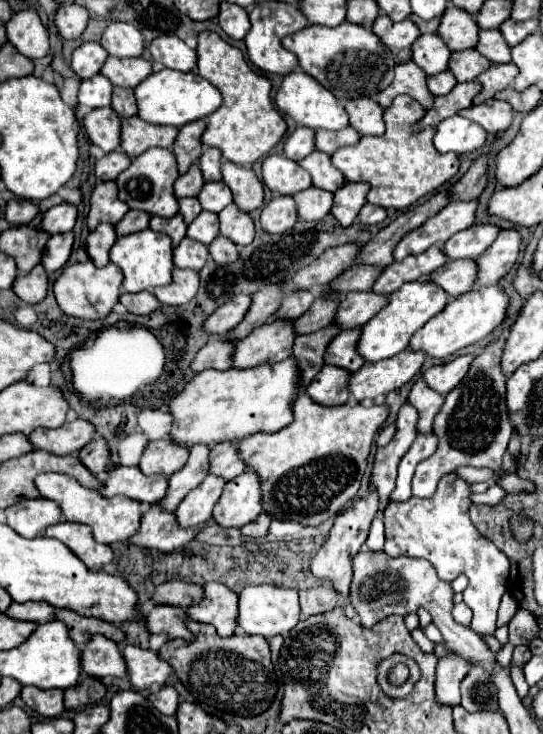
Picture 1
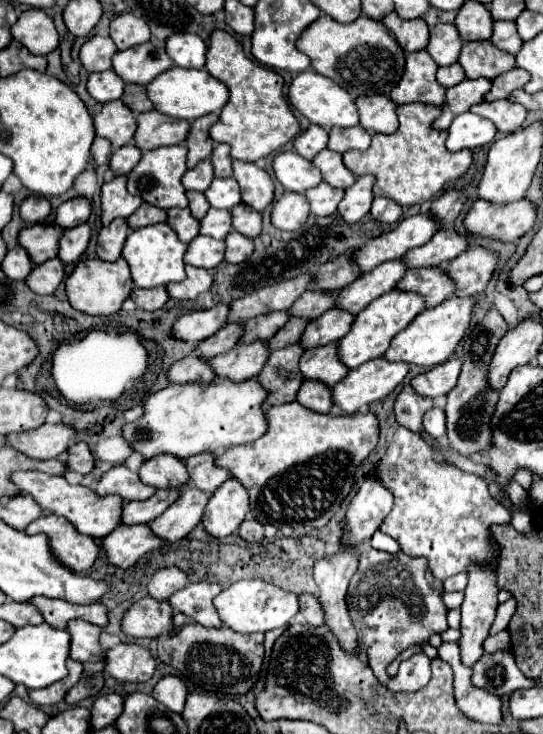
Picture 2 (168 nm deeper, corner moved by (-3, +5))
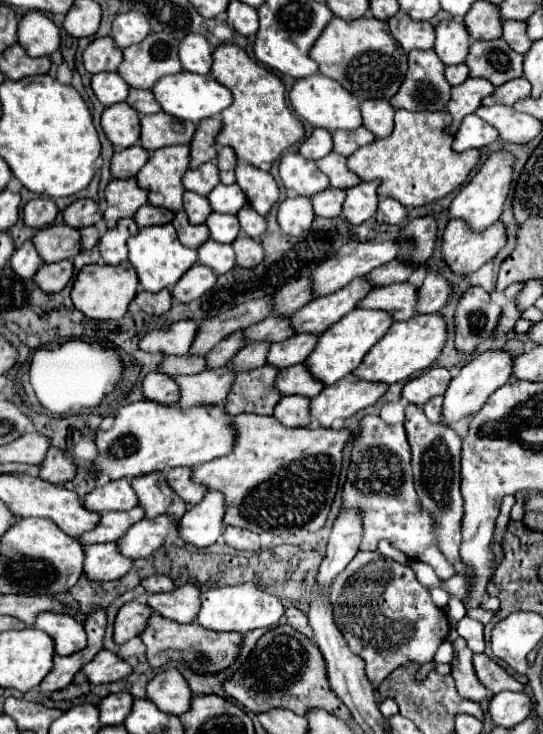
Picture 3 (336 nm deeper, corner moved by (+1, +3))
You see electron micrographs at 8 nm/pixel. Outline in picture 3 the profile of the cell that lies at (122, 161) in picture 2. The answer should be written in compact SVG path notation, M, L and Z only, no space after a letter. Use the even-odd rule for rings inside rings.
M132 145L128 149L114 151L112 165L110 165L112 177L116 177L116 179L134 177L144 167L146 161L148 161L148 151L140 145ZM114 173L118 173L118 175L114 175Z

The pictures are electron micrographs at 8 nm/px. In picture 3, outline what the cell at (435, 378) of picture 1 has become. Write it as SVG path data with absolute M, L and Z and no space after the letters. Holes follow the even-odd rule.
M444 367L428 369L420 377L414 377L404 385L402 397L414 405L424 405L428 399L432 399L436 395L444 395L450 379L452 379L450 371Z

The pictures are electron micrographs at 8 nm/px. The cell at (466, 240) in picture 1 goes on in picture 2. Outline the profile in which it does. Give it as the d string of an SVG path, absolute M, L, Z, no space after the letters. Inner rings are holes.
M448 227L448 229L440 229L426 245L404 253L402 261L410 269L414 269L414 267L440 267L442 263L448 263L452 257L458 257L466 249L468 249L466 237L458 235L452 227Z

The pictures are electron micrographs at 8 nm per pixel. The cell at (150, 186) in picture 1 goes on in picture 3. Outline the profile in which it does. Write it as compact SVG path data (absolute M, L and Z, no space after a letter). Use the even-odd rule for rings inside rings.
M172 145L154 151L138 171L136 181L148 191L148 203L170 211L182 209L182 175L188 171L188 145Z

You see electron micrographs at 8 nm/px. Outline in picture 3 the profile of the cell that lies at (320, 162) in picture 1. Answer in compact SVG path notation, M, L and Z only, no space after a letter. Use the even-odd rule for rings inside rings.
M328 153L326 157L316 161L318 169L328 175L330 185L336 189L346 189L346 187L354 187L356 183L360 183L360 177L354 175L352 171L348 171L346 167L346 157L340 157L336 153Z

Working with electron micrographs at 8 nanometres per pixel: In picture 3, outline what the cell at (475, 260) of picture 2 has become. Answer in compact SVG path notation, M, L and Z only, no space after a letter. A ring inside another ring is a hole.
M428 273L420 285L420 311L418 313L438 313L452 295L452 285L440 273Z

